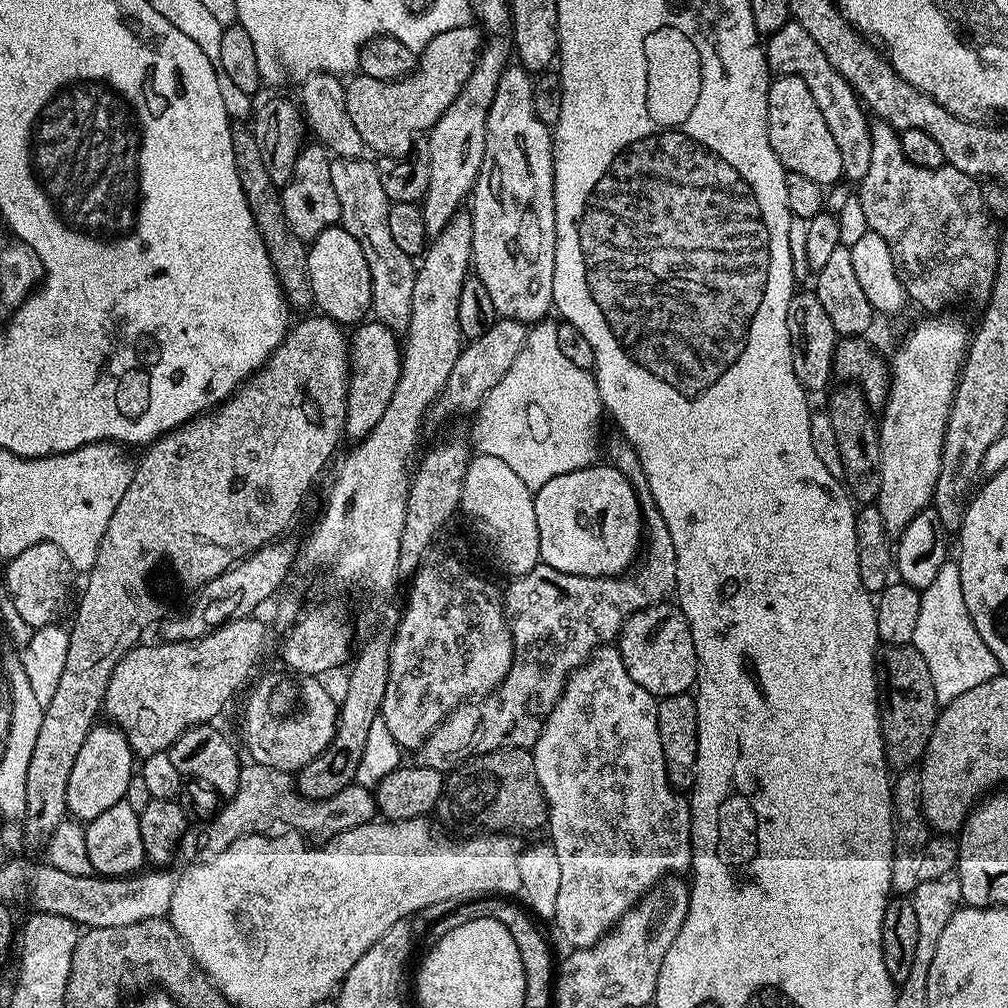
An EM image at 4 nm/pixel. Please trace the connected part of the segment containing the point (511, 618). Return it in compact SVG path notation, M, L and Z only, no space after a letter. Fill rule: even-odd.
M615 439L608 444L606 460L631 482L636 492L646 529L646 551L630 574L575 576L541 562L526 574L509 579L502 599L512 635L510 670L503 682L487 696L459 704L445 716L420 745L419 767L448 774L473 758L499 748L533 748L544 729L545 719L564 692L569 675L603 645L600 644L603 640L615 641L631 613L663 604L673 595L676 586L674 538L670 538L670 530L656 508L636 451L627 440Z

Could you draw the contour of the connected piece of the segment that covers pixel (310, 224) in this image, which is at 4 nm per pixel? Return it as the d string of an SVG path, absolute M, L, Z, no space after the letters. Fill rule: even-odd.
M319 142L305 143L296 155L296 165L292 177L283 185L279 193L280 207L286 214L286 222L294 234L305 242L311 242L322 234L322 230L334 228L340 224L338 194L334 194L334 182L330 182L329 151Z

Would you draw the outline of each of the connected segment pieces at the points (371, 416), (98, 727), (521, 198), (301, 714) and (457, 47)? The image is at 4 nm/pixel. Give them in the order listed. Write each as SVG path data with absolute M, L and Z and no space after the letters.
M379 322L368 323L361 323L355 329L357 332L351 333L348 345L348 405L344 431L356 442L363 440L370 430L374 430L374 426L378 426L378 418L386 414L386 406L390 406L390 398L400 381L402 344L397 333Z
M97 723L88 731L86 742L82 742L82 750L78 750L74 758L66 786L64 807L67 815L81 822L98 818L102 810L110 810L110 806L121 803L134 775L134 753L127 738L119 728L103 723Z
M519 66L504 69L486 118L484 161L470 193L472 217L472 268L486 286L497 317L518 320L531 326L553 311L554 270L556 269L556 207L554 206L553 133L534 110L533 77Z
M272 672L253 686L240 716L240 736L244 739L243 751L252 755L251 763L295 774L332 745L338 727L338 704L317 677L301 675L297 679L284 672Z
M466 23L460 28L446 30L434 38L419 53L416 66L407 76L401 76L398 80L383 80L382 78L356 74L345 83L346 114L350 114L350 122L354 122L358 135L361 136L365 149L376 151L377 157L382 156L406 156L412 151L416 135L427 133L442 118L442 114L458 98L458 90L466 86L466 78L476 65L476 59L482 51L482 32L479 27Z

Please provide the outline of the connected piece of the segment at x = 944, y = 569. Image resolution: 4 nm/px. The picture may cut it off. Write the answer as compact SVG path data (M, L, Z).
M955 559L944 560L934 582L921 591L918 627L914 629L912 643L922 658L926 658L926 666L930 666L934 694L941 705L949 704L958 698L958 694L966 694L966 690L974 690L974 686L982 686L982 682L1001 671L1000 663L994 658L990 646L982 642L982 634L978 634L966 610L966 598L962 598L962 574Z

